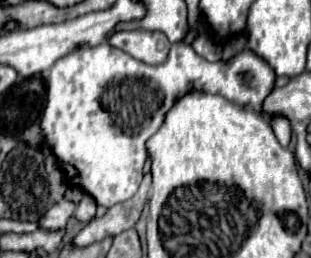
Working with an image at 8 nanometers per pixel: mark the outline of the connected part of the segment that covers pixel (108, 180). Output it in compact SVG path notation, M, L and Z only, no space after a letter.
M108 43L96 47L82 47L56 61L50 69L46 107L40 119L40 133L48 149L58 159L58 165L64 171L68 185L86 191L94 197L98 205L112 207L116 203L128 201L138 191L142 181L142 167L148 159L146 141L156 133L156 129L160 129L160 125L164 123L164 113L168 113L176 99L184 97L184 91L196 89L212 95L222 95L232 103L246 105L262 113L262 101L274 89L274 77L276 75L270 65L258 55L254 55L250 49L244 49L230 61L210 63L204 57L196 55L190 45L174 43L166 63L148 65Z

